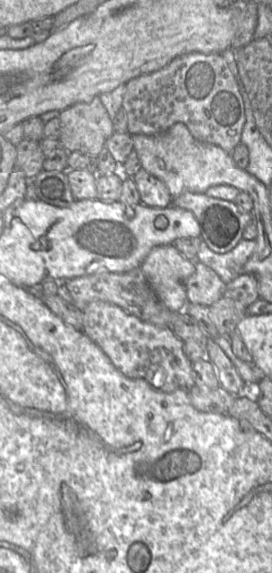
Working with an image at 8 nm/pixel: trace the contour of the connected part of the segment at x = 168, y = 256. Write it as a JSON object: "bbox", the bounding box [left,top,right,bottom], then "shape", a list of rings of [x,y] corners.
{"bbox":[140,244,195,312],"shape":[[[166,244],[154,247],[140,267],[167,309],[179,312],[186,308],[186,282],[195,271],[195,261],[185,258],[173,244]]]}

